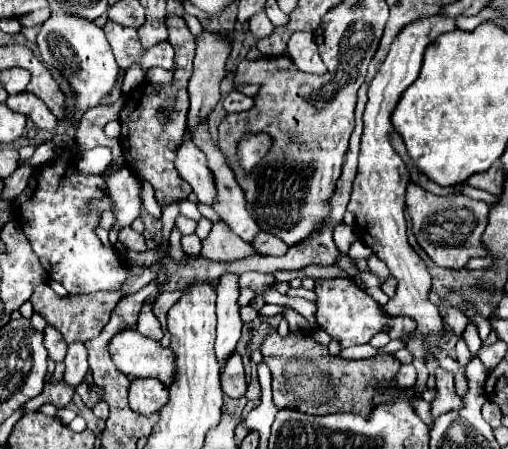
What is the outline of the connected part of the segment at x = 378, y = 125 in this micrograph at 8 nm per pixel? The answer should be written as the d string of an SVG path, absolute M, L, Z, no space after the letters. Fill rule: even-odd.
M428 17L422 21L414 21L414 25L408 25L404 33L400 33L390 51L384 59L380 71L370 83L368 89L368 103L364 111L364 133L360 143L360 155L358 155L358 173L354 177L352 185L352 197L348 203L348 211L356 215L356 235L370 245L372 253L386 263L390 273L398 281L396 295L388 301L384 307L386 313L404 313L416 319L418 329L414 335L428 335L430 331L442 331L442 319L438 313L438 307L428 301L430 293L430 273L424 261L418 257L418 253L410 247L406 237L406 217L404 217L404 193L406 185L410 183L410 173L400 159L400 155L390 145L388 133L394 131L390 115L398 103L398 97L404 93L404 89L414 83L414 79L420 73L422 67L422 55L426 47L442 33L454 31L456 23L450 17Z

